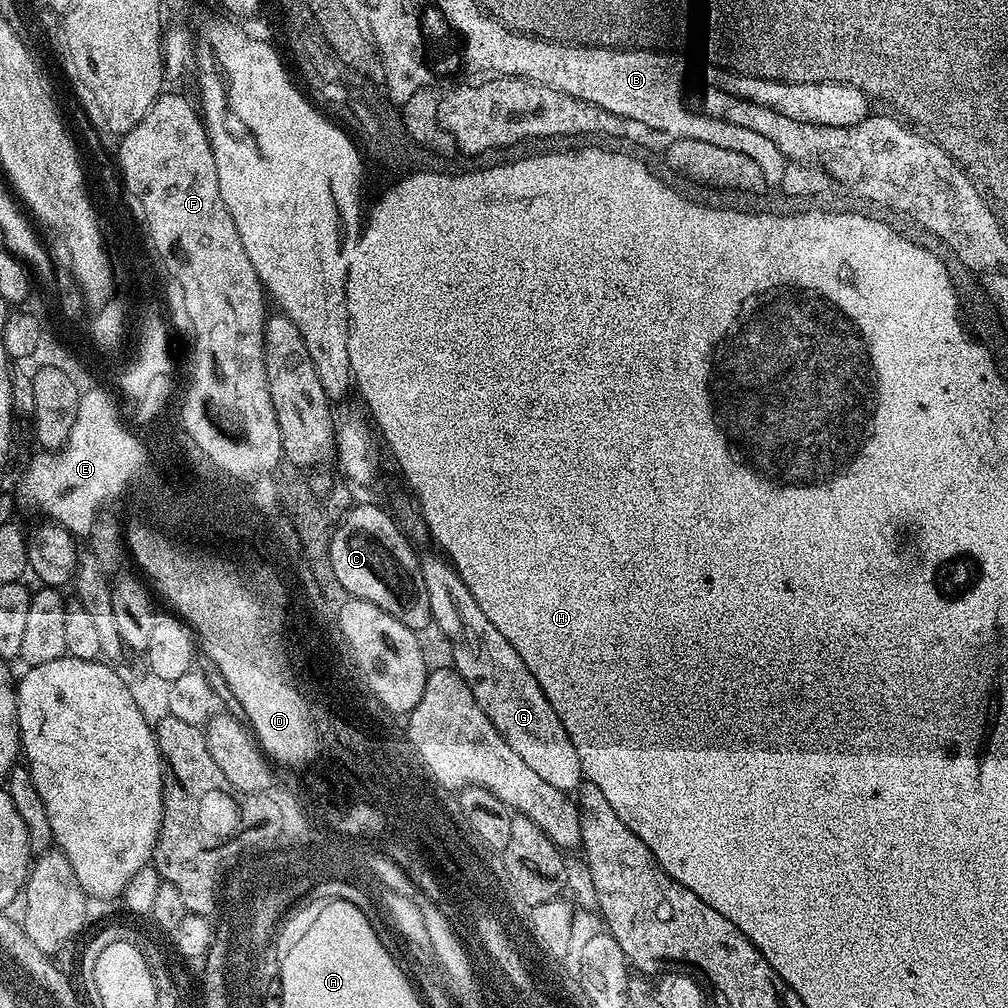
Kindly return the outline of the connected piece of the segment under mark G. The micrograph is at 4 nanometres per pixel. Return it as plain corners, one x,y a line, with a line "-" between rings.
443,555
420,556
422,582
426,582
426,594
430,594
430,610
432,623
440,627
442,634
449,639
453,651
452,667
456,673
470,686
470,694
482,706
486,718
502,734
506,746
535,770
550,786
558,786
558,790
572,794
582,783
582,773
578,762
578,750
574,750
574,742
570,742
570,734
566,734
566,726
554,714
554,706
542,694
542,686
538,686
538,678
526,670
526,662
518,658
518,650
498,634
494,622
482,614
478,602
474,602
474,594
466,590
462,578

